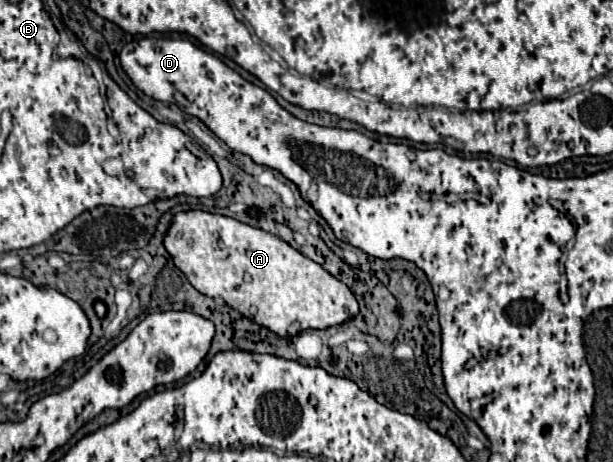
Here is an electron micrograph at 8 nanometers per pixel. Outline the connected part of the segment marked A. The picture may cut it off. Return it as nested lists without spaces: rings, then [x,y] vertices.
[[[197,209],[181,211],[171,219],[171,225],[163,237],[163,245],[173,257],[173,263],[185,273],[185,277],[197,291],[207,297],[221,297],[229,307],[233,307],[247,319],[271,329],[279,337],[297,335],[301,329],[327,329],[333,325],[341,325],[359,313],[357,299],[343,281],[335,279],[319,263],[301,255],[277,235],[271,235],[237,219]]]

